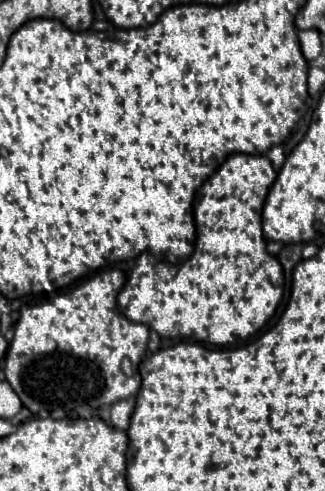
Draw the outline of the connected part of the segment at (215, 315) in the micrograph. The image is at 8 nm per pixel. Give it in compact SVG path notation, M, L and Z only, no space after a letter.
M236 153L198 189L194 211L196 211L196 249L182 265L166 265L150 253L142 253L136 259L136 267L118 293L118 307L134 323L144 323L154 329L160 337L196 337L210 345L234 345L258 333L268 319L274 315L282 299L282 267L264 249L266 241L262 235L262 207L268 195L276 171L264 155Z

